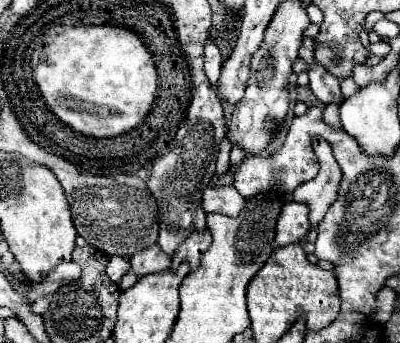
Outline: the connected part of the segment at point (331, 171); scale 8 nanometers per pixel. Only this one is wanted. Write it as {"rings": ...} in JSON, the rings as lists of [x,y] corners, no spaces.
{"rings":[[[317,137],[313,141],[313,151],[319,161],[319,173],[315,179],[299,185],[293,191],[293,201],[307,205],[309,221],[311,221],[311,225],[317,225],[339,193],[341,167],[335,161],[335,157],[331,153],[331,145],[325,139]]]}

